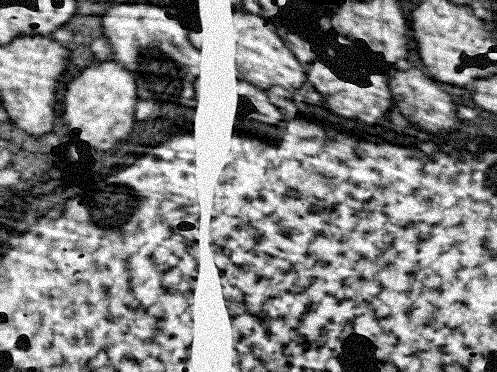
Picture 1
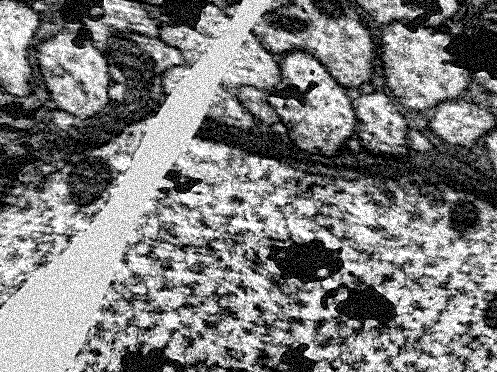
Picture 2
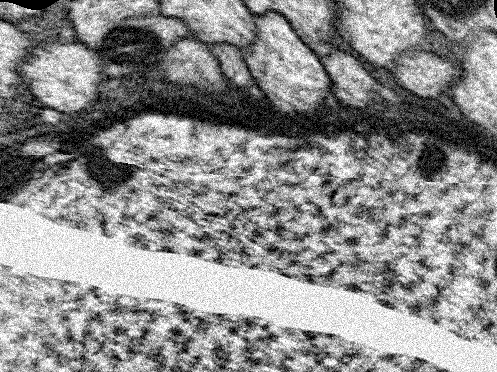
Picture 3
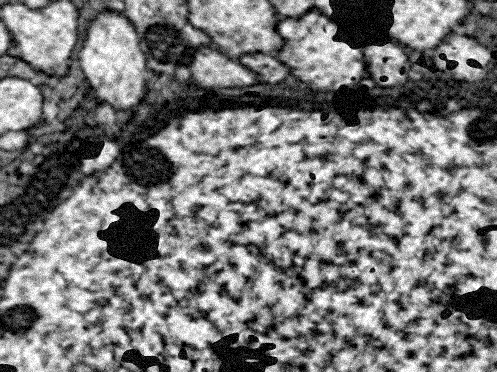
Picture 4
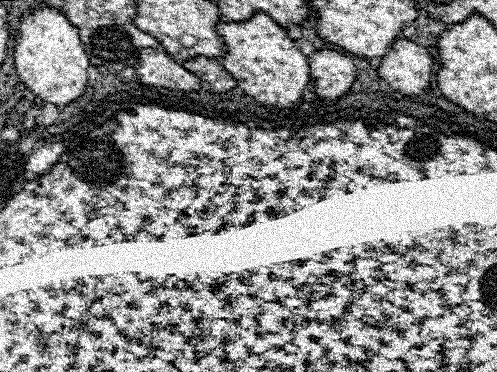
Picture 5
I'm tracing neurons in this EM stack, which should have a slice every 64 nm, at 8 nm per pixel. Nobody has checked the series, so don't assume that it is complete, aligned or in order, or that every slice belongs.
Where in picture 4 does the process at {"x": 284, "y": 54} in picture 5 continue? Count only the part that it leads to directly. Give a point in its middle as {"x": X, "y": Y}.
{"x": 321, "y": 53}

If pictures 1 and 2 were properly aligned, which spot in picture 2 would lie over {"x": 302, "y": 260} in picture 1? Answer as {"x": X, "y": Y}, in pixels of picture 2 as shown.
{"x": 270, "y": 293}

